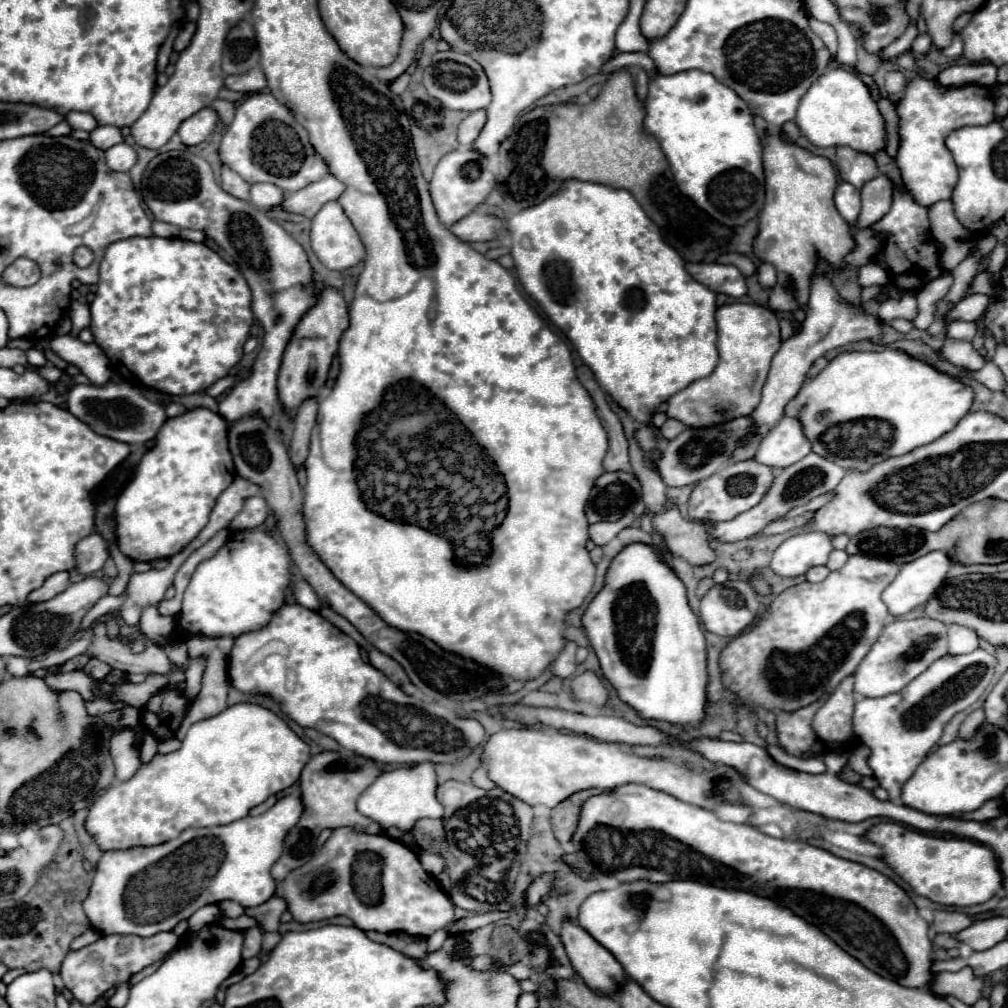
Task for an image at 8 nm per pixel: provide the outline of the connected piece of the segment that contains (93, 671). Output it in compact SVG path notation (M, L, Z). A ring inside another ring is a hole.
M89 660L89 664L83 668L91 678L103 678L105 674L109 674L109 670L111 670L111 666L107 666L105 662L99 662L99 660Z

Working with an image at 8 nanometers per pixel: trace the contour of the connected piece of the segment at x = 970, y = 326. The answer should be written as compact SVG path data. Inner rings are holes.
M954 321L948 325L948 331L946 332L947 338L954 338L957 340L969 340L972 341L977 333L977 326L974 322Z

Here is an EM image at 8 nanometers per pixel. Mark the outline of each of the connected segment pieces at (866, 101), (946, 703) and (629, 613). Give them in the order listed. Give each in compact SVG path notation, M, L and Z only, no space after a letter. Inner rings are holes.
M829 68L799 102L795 124L801 134L815 146L851 146L853 150L875 154L885 148L885 122L869 88L845 68Z
M977 648L961 656L943 656L935 660L907 688L881 698L859 698L853 712L853 742L865 744L871 754L867 764L873 770L879 786L889 792L889 800L897 802L901 786L911 778L929 750L939 742L945 724L957 714L975 704L987 690L993 678L995 658Z
M643 542L625 546L611 562L605 574L605 586L589 602L581 618L585 636L595 650L601 672L615 688L621 702L637 712L641 718L661 720L677 726L699 726L705 720L707 706L707 642L699 626L697 614L691 610L685 586L669 568L659 552Z

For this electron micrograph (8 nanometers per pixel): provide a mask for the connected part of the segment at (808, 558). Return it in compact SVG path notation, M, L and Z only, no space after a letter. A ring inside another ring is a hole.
M799 532L787 538L773 554L771 570L783 578L803 576L809 568L827 564L831 538L823 532Z

